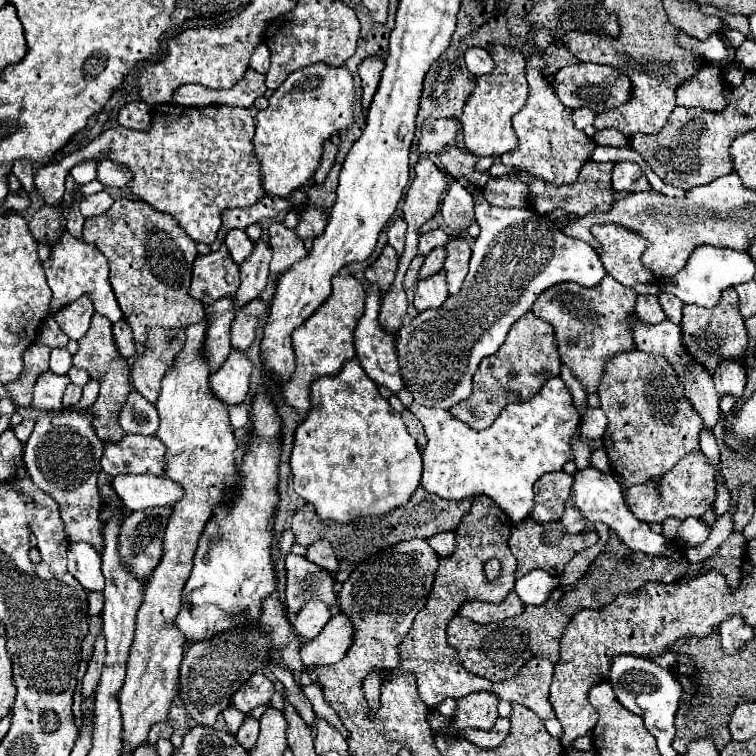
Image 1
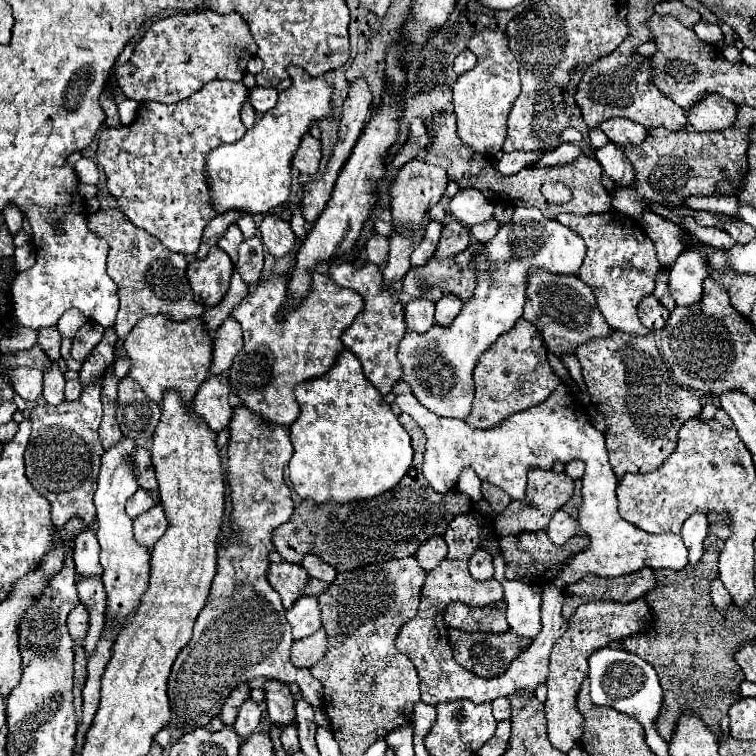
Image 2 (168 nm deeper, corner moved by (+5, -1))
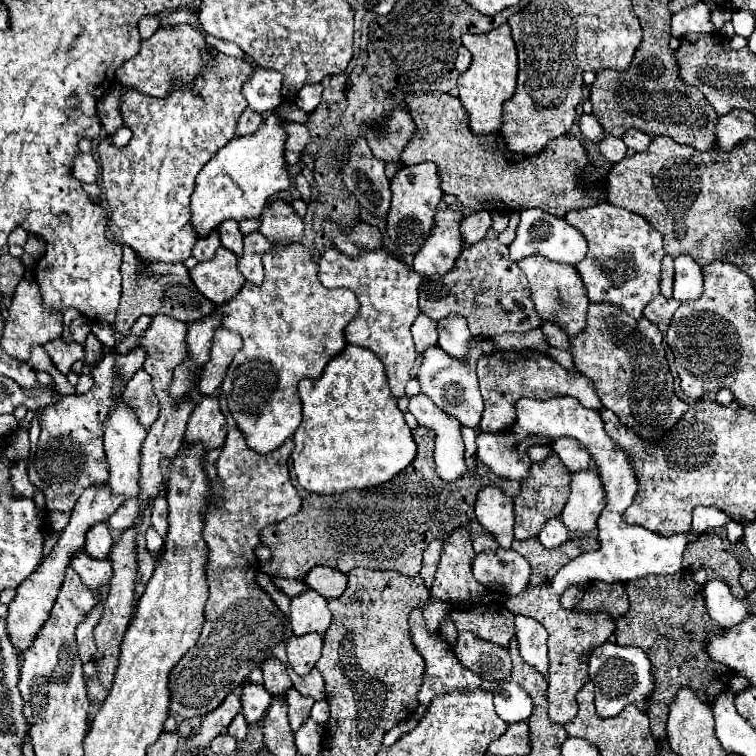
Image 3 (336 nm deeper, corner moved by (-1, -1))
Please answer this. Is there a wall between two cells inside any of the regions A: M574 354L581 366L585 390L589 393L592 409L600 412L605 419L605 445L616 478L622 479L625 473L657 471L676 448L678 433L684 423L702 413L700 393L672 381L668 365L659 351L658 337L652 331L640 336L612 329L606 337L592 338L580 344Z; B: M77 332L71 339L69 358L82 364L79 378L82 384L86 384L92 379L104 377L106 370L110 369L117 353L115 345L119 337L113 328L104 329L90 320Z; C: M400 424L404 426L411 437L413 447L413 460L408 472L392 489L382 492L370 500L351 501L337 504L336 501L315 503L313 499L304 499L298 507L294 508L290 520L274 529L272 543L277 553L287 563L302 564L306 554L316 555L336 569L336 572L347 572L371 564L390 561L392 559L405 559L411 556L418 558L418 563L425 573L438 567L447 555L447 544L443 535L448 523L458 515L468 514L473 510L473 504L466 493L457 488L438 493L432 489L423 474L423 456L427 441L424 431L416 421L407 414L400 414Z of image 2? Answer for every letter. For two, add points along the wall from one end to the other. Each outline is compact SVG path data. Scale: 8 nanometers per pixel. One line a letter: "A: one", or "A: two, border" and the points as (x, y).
A: one
B: two, border (105, 329), (101, 339), (93, 347), (82, 364)
C: two, border (442, 536), (434, 534), (424, 540), (415, 551), (415, 555)

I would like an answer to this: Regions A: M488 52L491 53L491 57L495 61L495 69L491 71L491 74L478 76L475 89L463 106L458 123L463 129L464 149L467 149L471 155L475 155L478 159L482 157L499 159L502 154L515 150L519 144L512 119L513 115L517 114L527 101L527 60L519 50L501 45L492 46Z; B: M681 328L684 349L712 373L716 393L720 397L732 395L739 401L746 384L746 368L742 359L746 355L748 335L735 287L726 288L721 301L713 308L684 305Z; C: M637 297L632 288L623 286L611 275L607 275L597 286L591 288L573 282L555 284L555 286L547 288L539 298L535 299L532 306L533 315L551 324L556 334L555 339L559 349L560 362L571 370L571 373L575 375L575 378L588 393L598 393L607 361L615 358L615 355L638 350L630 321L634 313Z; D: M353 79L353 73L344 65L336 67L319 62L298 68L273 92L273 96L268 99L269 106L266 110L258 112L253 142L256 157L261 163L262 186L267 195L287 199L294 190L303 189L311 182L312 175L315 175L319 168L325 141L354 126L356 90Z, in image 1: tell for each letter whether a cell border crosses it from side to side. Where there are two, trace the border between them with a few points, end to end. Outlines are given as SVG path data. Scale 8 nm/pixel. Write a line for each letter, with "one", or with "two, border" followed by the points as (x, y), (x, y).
A: one
B: two, border (741, 362), (733, 358), (723, 358), (712, 373)
C: one
D: one

